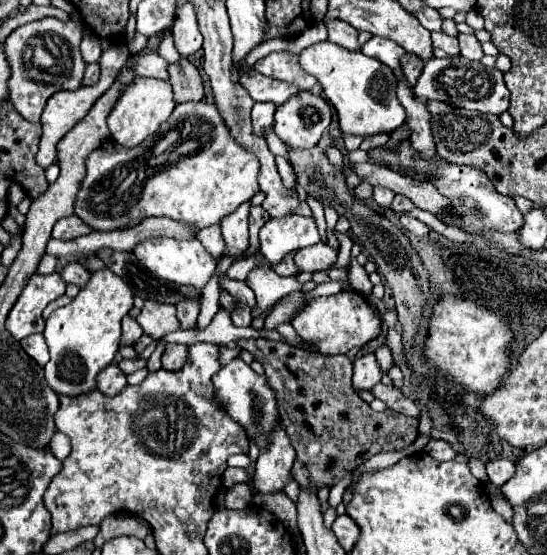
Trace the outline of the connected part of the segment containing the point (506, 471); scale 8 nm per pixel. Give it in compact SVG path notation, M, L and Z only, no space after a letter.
M496 459L486 465L488 479L498 487L502 487L506 481L510 481L514 477L514 469L516 469L516 465L510 459Z

